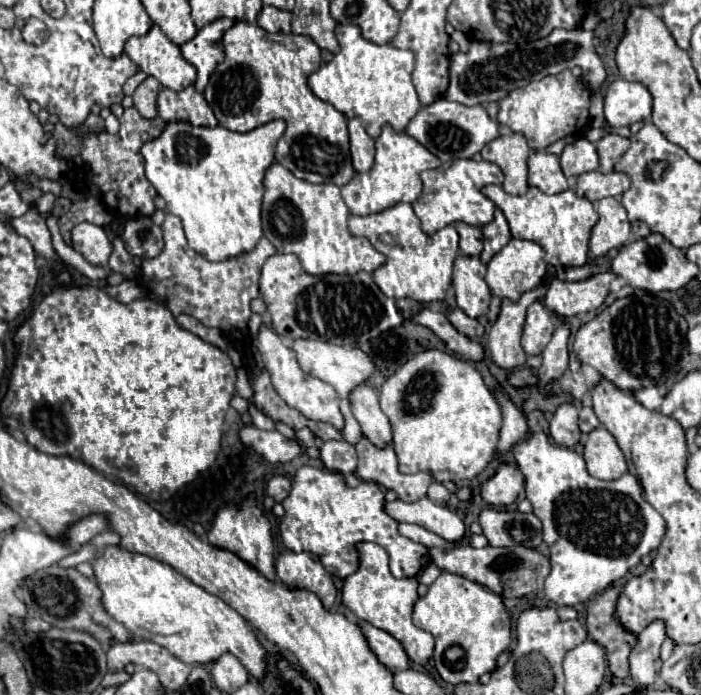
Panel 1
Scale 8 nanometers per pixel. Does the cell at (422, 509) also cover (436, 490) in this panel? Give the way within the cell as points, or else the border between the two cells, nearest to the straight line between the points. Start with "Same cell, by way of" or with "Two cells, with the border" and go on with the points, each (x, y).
Two cells, with the border (427, 497), (429, 497), (433, 502), (435, 502), (435, 504), (446, 505)

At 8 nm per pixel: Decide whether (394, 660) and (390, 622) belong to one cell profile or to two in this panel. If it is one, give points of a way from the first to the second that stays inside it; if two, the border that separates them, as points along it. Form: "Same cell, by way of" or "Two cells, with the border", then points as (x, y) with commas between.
Two cells, with the border (358, 621), (363, 621), (372, 624), (375, 628), (385, 630), (393, 638), (399, 640), (412, 664)

